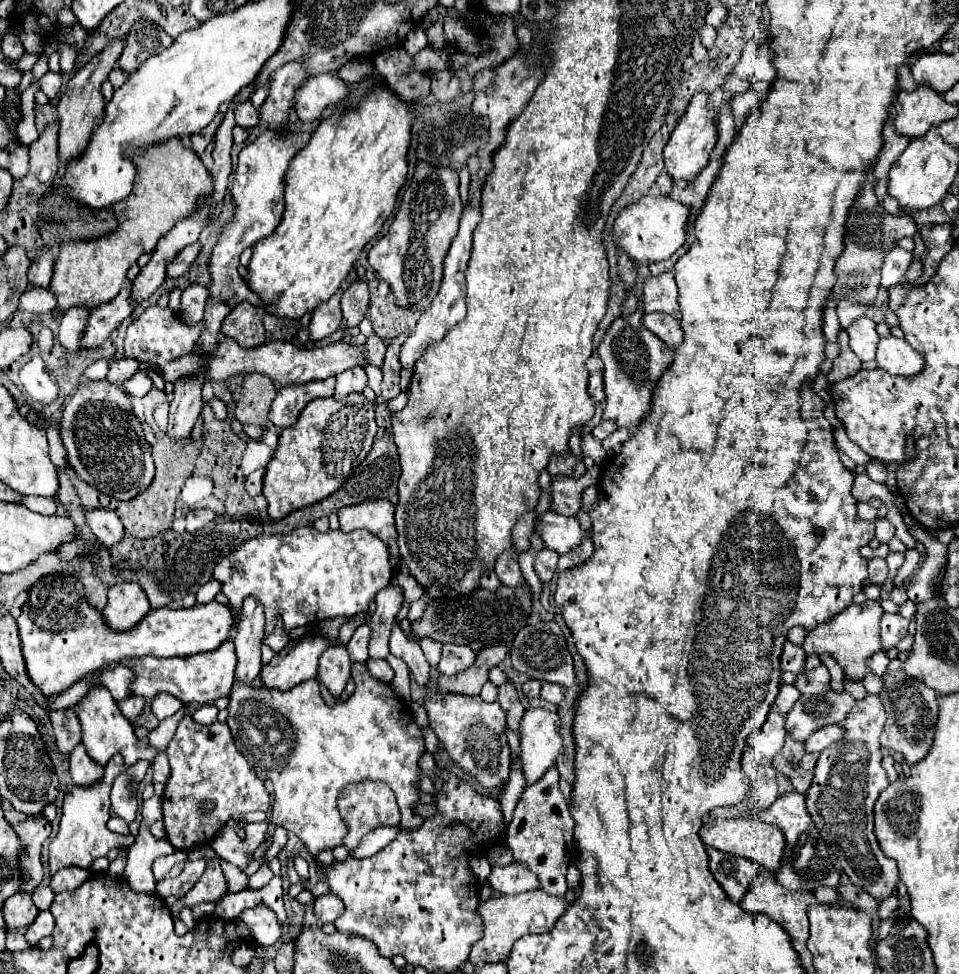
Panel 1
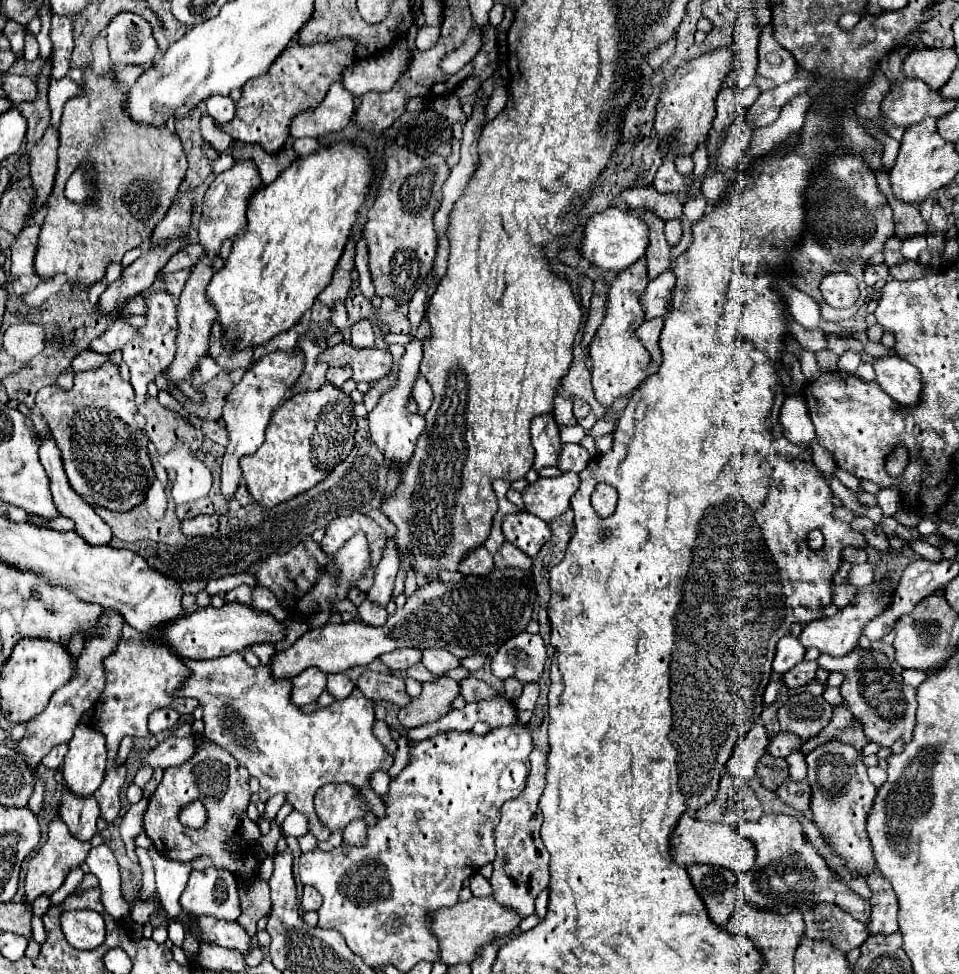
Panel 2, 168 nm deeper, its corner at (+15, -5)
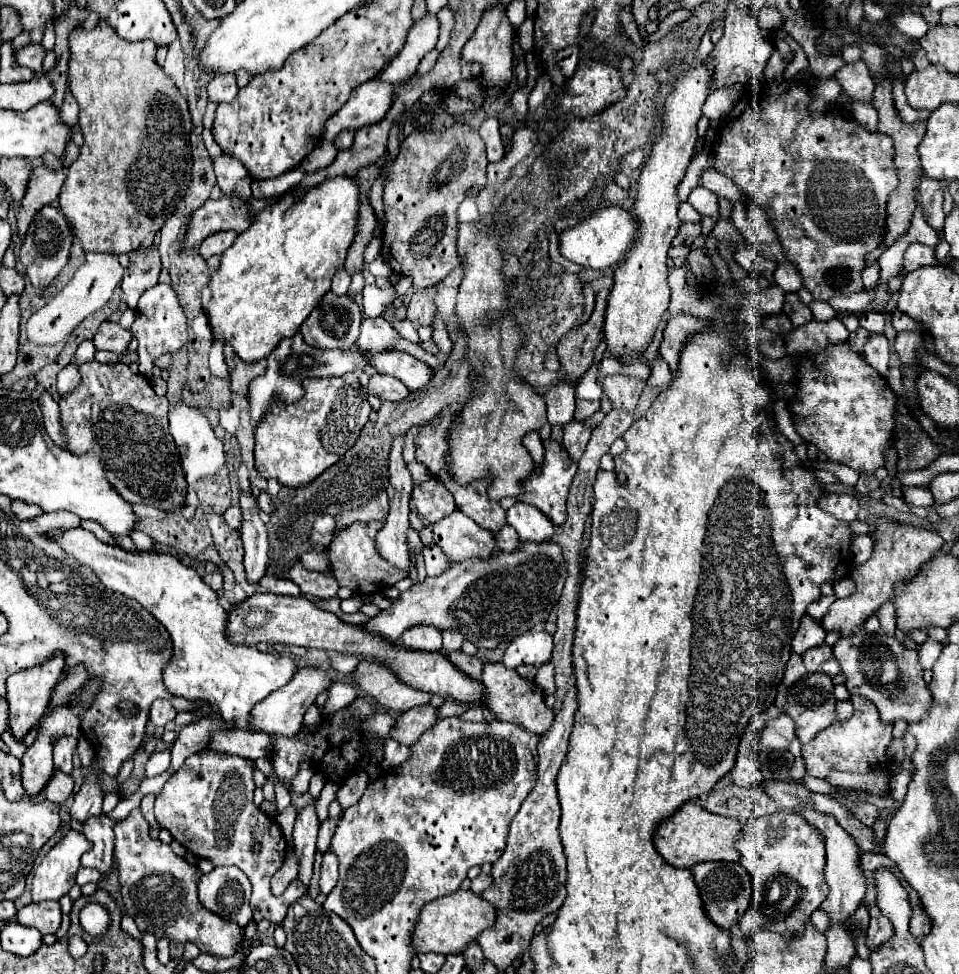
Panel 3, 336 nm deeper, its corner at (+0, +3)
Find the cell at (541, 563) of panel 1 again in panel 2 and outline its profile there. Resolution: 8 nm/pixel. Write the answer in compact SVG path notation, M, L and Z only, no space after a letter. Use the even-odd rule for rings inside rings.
M504 542L502 548L494 554L496 568L518 568L518 570L532 570L532 558L528 558L522 550L512 546L510 542Z

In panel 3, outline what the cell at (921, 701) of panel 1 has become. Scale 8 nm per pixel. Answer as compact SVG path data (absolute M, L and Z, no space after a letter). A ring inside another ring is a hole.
M859 630L851 638L841 638L833 646L833 654L841 664L841 672L845 674L847 690L851 694L869 698L879 708L881 720L895 722L897 718L905 718L907 722L917 722L931 708L933 698L927 684L923 682L917 646L909 646L895 636L885 636L883 630L875 634Z

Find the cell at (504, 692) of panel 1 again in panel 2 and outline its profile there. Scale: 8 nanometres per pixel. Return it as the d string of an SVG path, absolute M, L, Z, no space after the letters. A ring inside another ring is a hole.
M474 676L460 682L460 694L466 700L492 700L498 696L496 688L492 688L488 682L482 682Z

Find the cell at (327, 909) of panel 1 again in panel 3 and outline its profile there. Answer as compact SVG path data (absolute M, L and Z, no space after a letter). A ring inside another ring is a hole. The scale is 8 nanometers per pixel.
M327 850L325 856L323 856L321 880L319 880L321 894L325 894L325 896L335 888L335 882L337 882L337 866L339 866L339 860L337 860L335 852L333 850Z

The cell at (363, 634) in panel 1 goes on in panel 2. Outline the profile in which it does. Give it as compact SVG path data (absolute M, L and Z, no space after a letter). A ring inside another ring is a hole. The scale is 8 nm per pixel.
M338 672L338 674L328 674L328 686L326 690L336 698L346 698L352 690L354 690L354 682L344 674L344 672Z

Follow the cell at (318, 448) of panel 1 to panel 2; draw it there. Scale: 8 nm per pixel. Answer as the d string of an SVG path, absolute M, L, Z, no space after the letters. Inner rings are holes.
M324 384L318 390L290 396L272 414L264 444L254 454L240 458L248 494L260 506L272 508L296 494L302 494L304 490L310 490L350 454L354 446L354 432L354 402L340 388Z

